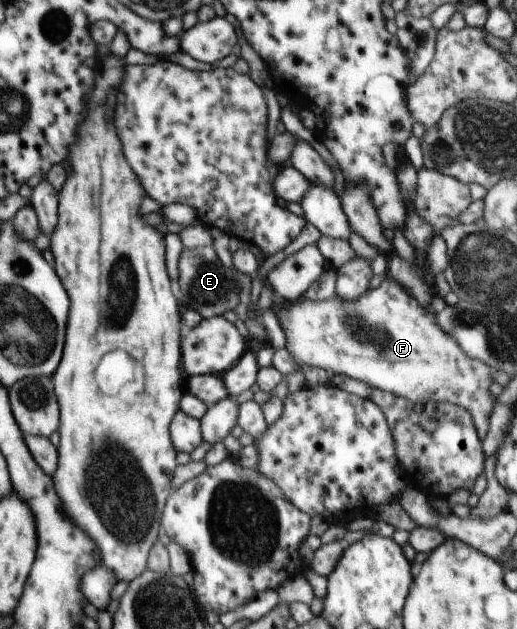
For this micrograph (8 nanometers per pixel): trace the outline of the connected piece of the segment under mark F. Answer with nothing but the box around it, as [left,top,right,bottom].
[271,277,496,440]

